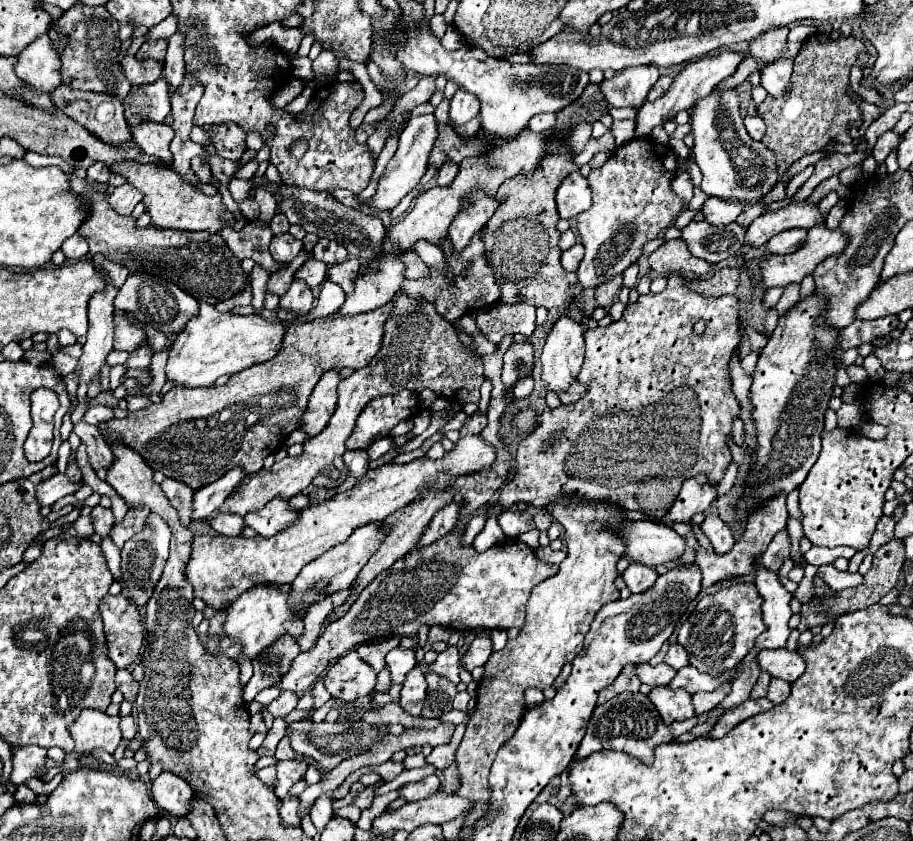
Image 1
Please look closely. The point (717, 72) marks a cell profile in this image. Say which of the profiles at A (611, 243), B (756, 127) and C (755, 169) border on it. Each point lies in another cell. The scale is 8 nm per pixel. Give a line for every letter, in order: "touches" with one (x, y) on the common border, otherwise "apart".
A: touches (642, 137)
B: apart
C: touches (698, 99)

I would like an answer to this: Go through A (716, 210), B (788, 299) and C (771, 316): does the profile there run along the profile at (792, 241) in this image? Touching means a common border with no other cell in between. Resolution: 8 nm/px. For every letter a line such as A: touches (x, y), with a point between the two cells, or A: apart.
A: apart
B: apart
C: apart

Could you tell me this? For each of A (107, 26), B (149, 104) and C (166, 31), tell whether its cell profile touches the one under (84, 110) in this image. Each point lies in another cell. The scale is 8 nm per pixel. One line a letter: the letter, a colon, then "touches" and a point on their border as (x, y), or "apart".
A: touches (93, 91)
B: touches (124, 114)
C: apart

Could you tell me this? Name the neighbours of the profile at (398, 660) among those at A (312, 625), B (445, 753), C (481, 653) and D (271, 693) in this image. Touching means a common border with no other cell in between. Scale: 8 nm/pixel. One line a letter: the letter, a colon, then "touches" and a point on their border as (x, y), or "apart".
A: apart
B: apart
C: apart
D: apart

